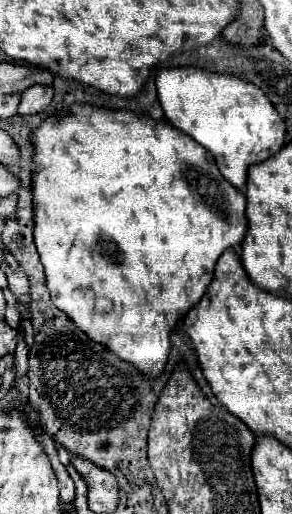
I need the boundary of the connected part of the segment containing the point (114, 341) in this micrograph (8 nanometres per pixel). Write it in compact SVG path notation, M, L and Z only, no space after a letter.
M74 104L63 114L56 114L45 120L35 130L35 166L33 166L33 200L35 200L35 244L45 268L47 288L51 302L65 312L73 324L93 338L93 342L107 346L123 362L135 366L145 378L157 378L167 364L171 352L169 334L175 330L177 322L187 314L187 308L195 306L205 294L207 286L213 282L215 264L219 256L229 248L239 248L247 234L245 216L245 194L223 180L215 166L215 158L195 140L181 130L175 130L169 122L155 122L151 118L139 118L137 114L125 110L105 110L90 104Z

